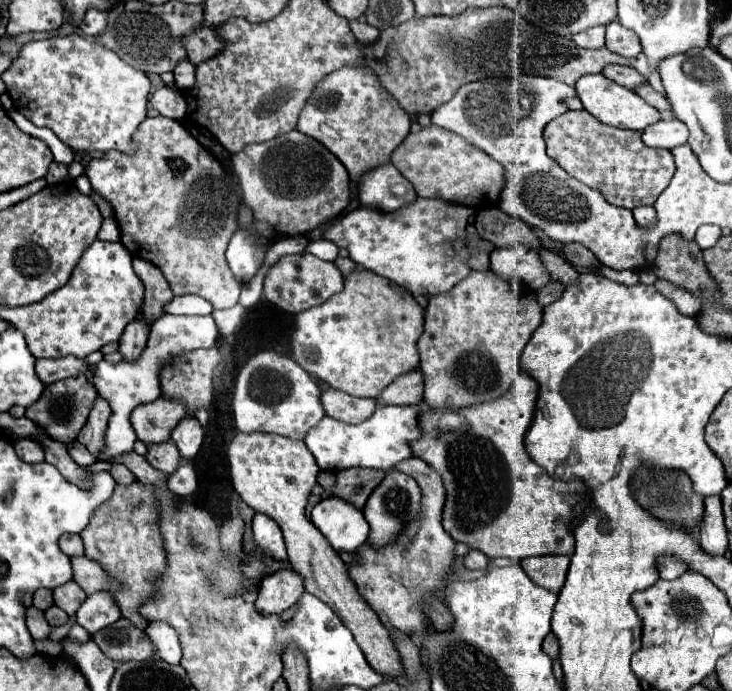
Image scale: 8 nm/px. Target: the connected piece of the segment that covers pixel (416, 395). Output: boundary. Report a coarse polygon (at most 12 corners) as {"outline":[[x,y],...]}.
{"outline":[[423,373],[399,375],[377,397],[379,405],[423,401]]}

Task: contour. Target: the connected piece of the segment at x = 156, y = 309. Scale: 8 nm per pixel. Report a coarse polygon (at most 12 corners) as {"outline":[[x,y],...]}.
{"outline":[[135,259],[133,267],[145,285],[147,321],[163,315],[173,291],[153,263]]}

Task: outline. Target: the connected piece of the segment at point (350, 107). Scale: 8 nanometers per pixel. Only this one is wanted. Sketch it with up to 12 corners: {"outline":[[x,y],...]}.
{"outline":[[339,69],[297,125],[353,181],[389,163],[409,115],[367,69]]}

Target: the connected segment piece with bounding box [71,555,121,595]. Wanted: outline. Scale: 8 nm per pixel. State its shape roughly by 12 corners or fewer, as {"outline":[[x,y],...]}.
{"outline":[[71,557],[73,579],[87,595],[121,587],[97,561]]}

